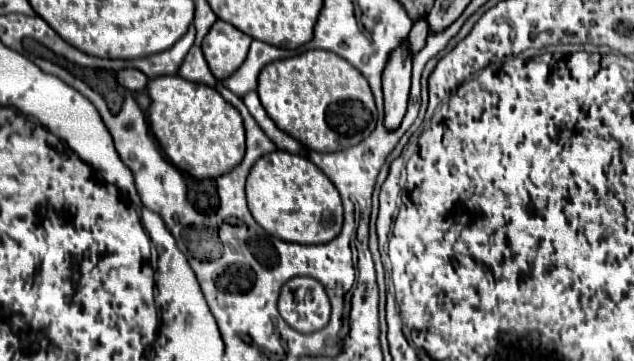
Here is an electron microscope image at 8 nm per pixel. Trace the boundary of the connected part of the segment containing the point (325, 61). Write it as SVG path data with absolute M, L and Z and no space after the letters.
M305 51L263 67L257 87L267 115L279 129L313 151L339 151L361 143L377 123L377 107L367 79L331 51Z

